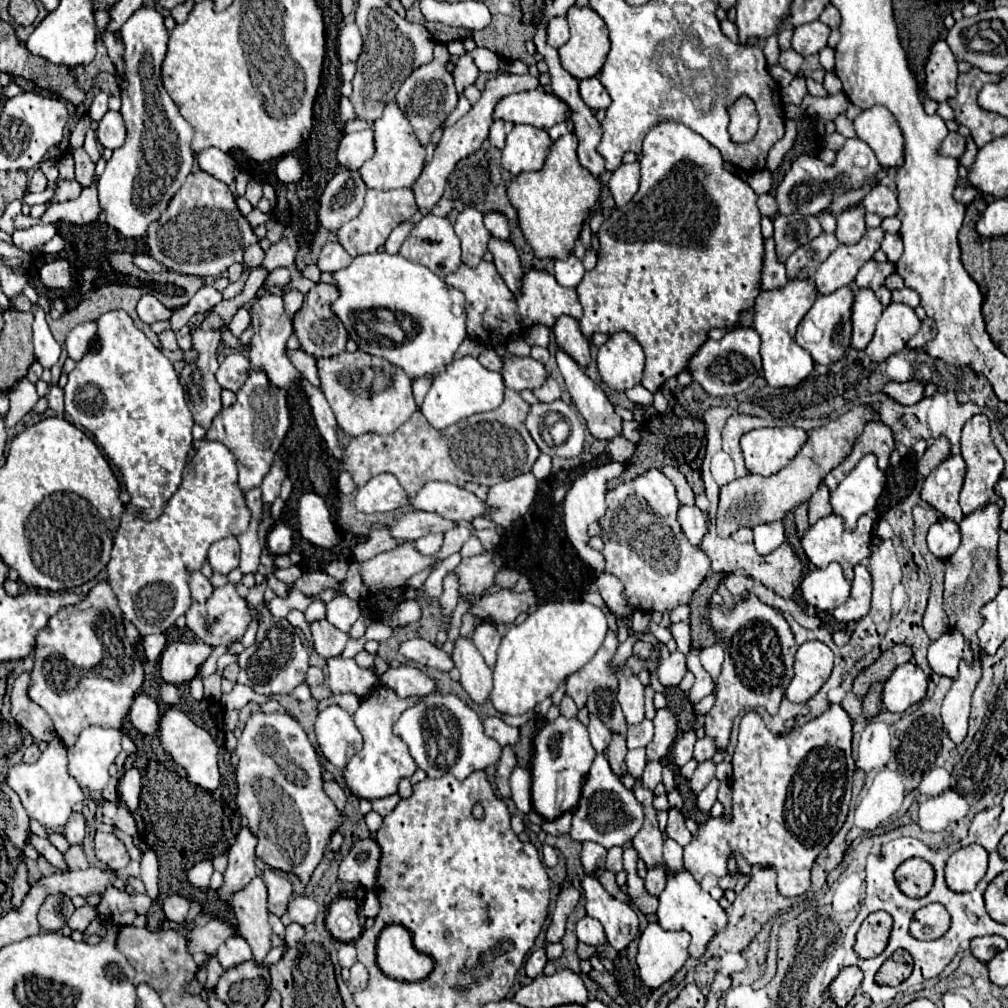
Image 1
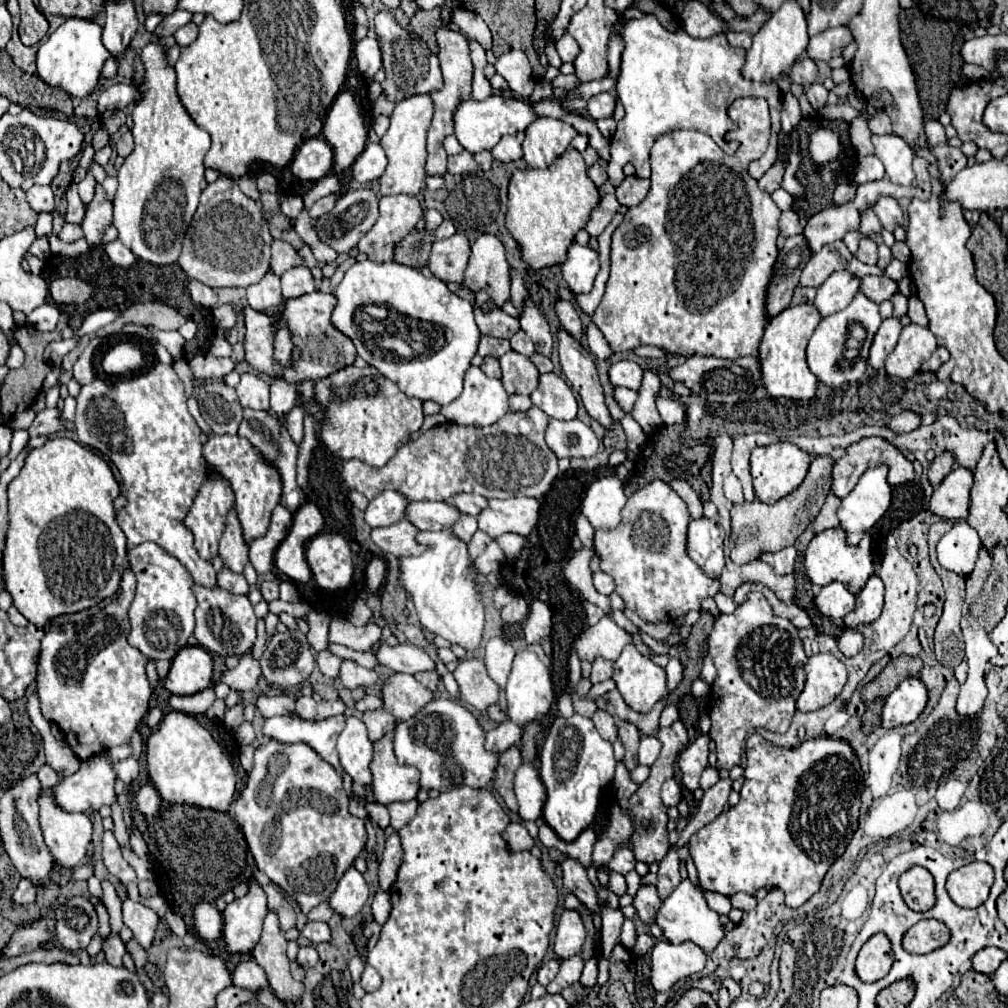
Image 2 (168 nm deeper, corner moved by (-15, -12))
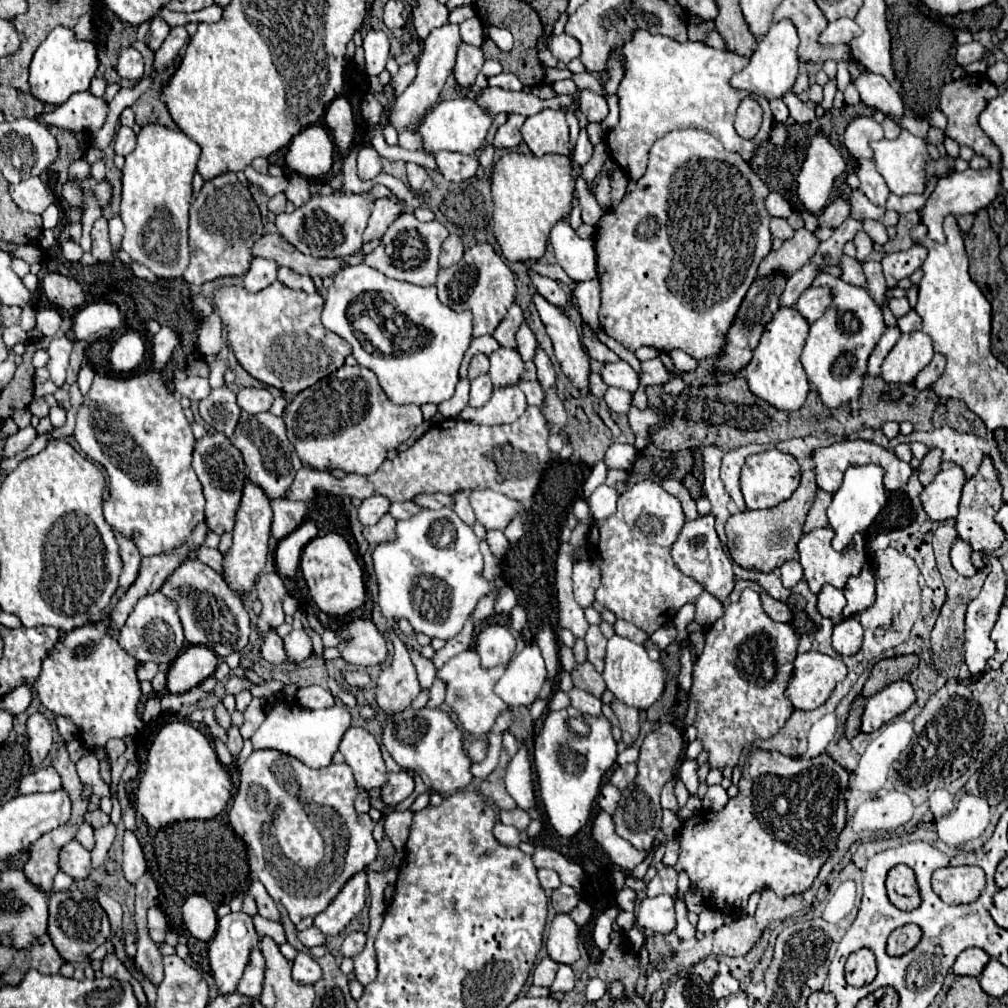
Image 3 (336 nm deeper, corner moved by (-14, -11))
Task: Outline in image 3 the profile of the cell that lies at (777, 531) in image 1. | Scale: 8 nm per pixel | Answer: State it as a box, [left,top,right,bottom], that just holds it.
[780,558,802,588]

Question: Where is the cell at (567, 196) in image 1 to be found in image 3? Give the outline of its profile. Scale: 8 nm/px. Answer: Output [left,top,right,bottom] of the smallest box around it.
[492,152,576,262]

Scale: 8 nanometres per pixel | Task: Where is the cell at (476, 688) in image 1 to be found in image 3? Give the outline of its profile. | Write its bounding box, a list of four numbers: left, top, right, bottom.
[374,508,496,640]

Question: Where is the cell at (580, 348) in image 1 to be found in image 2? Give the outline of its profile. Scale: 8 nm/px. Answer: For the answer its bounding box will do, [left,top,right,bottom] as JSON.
[555,299,583,339]

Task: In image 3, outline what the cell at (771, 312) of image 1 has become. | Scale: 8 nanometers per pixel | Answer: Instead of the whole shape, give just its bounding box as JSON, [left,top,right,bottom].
[746,306,810,410]

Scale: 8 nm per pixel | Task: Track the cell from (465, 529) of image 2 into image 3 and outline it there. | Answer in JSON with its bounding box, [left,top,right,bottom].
[454,492,476,526]

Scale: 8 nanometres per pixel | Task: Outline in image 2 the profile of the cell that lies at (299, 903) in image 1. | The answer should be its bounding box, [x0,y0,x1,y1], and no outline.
[303,923,331,945]

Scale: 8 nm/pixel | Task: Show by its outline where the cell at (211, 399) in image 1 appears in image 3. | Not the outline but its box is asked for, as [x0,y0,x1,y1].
[200,386,240,438]

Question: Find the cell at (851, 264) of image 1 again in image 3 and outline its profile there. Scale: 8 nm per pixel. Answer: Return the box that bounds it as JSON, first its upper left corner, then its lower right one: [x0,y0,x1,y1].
[796,288,830,324]

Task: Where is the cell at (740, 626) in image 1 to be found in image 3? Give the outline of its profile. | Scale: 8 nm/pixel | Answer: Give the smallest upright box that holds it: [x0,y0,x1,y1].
[692,590,798,770]

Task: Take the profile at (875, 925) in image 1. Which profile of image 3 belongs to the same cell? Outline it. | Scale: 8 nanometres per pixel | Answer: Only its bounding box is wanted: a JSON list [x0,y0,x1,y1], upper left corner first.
[846,948,878,986]

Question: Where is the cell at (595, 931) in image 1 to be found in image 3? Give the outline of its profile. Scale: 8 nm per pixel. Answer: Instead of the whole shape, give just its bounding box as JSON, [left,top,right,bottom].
[572,902,592,926]

